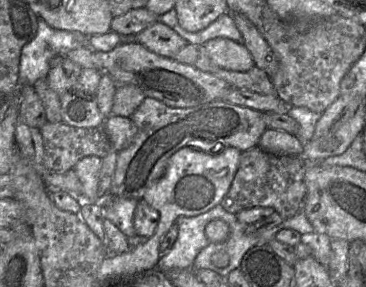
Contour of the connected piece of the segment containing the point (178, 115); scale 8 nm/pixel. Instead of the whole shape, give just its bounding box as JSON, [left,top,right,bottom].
[109,97,267,200]

